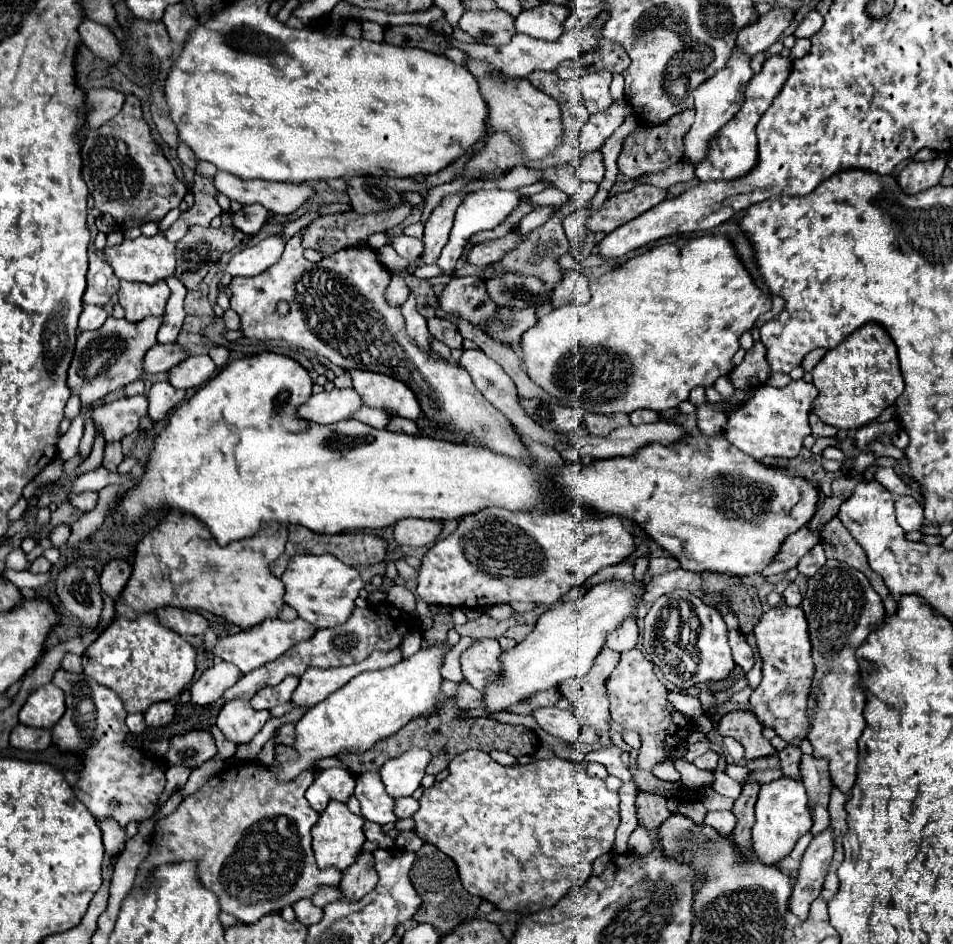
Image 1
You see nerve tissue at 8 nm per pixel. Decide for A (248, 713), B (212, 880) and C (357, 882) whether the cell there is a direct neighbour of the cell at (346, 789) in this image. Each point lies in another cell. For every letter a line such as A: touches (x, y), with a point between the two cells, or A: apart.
A: apart
B: touches (307, 799)
C: apart

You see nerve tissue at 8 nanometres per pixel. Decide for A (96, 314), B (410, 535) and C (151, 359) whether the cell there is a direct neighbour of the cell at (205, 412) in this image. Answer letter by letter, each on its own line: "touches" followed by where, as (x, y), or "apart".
A: apart
B: touches (419, 518)
C: apart

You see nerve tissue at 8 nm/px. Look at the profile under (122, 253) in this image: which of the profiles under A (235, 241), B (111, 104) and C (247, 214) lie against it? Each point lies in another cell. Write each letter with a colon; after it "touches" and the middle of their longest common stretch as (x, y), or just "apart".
A: touches (175, 258)
B: apart
C: apart

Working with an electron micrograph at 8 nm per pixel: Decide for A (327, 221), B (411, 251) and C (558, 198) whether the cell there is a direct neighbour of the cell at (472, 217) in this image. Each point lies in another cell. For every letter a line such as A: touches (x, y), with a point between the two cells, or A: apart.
A: apart
B: apart
C: touches (539, 191)

